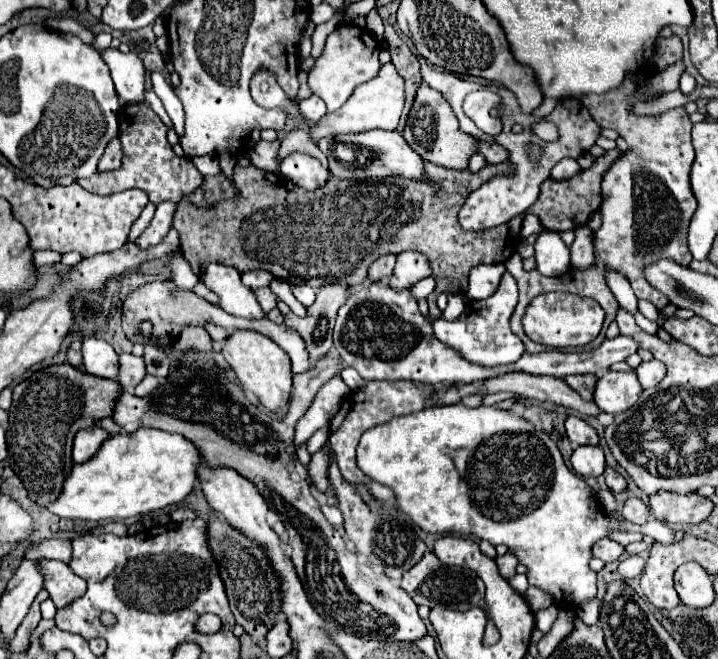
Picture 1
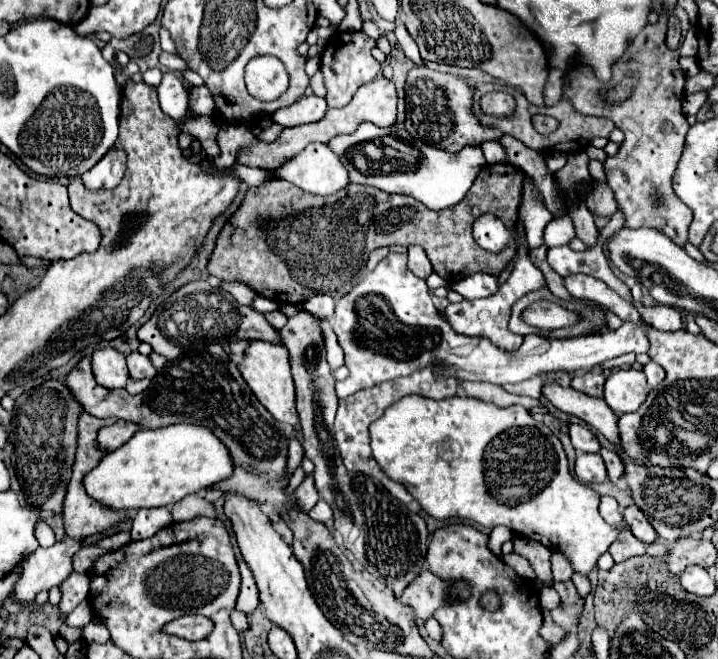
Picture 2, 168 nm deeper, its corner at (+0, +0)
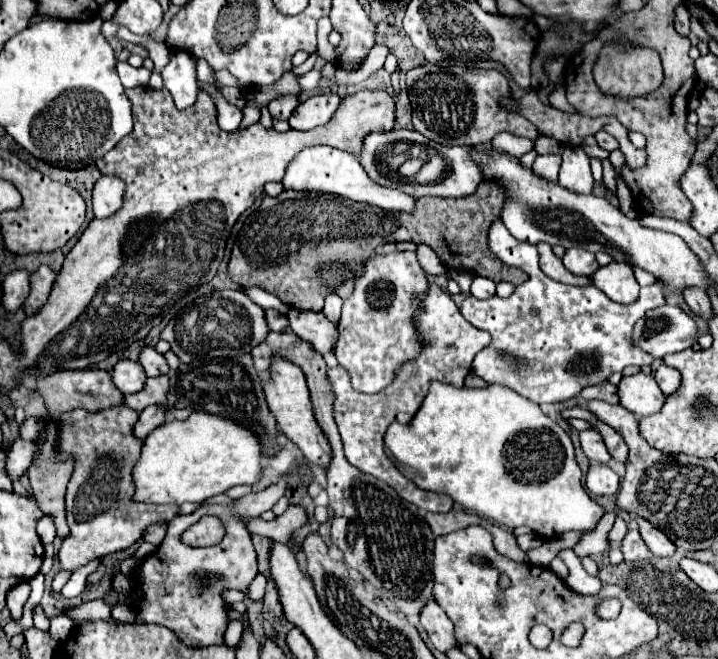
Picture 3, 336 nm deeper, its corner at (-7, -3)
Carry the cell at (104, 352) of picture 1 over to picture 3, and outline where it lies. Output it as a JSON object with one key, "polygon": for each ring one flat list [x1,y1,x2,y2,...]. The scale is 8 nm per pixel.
{"polygon":[[120,359,112,371,112,381,116,387,126,395,126,393,138,393,144,389,146,383,146,373,140,363,130,361,130,359]]}

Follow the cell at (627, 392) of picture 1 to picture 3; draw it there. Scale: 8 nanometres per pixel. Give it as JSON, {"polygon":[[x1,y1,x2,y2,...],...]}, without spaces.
{"polygon":[[642,371,630,377,622,377,618,385,618,395,620,395,620,405,632,411,636,417,646,417,660,411,666,401,654,377,644,375]]}

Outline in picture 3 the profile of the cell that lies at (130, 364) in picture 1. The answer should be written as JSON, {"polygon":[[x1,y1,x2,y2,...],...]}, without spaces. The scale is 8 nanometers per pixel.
{"polygon":[[146,347,140,353,140,365,144,367,148,377,158,377,158,375,166,375,168,373,168,363,166,363,164,355,158,353,154,347]]}

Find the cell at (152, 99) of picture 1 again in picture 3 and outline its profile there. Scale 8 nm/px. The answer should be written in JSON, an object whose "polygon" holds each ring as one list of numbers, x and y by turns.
{"polygon":[[126,27,118,29,118,37,121,40,132,42,144,47,154,63,154,71,160,73,169,61,170,50,165,41,151,39,149,35,136,35]]}

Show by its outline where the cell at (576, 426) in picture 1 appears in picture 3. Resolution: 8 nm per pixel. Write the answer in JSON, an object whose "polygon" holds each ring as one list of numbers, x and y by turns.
{"polygon":[[588,429,580,433,580,443,584,449,584,455,592,461,592,463,608,463,612,457,604,445,602,435,596,429]]}

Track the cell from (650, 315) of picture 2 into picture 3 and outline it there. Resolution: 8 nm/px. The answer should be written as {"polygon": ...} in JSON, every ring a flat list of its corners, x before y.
{"polygon":[[610,263,590,275,592,285,600,287,612,301,634,303,638,299,638,283,628,263]]}

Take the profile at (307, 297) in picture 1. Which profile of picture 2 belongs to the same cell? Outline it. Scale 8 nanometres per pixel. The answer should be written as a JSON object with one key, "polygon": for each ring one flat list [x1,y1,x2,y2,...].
{"polygon":[[315,294,315,296,311,296,309,300,305,300,303,306,305,306,311,314,321,316,321,318,325,318,325,320,331,320,333,308,335,308,333,298,331,298,329,294]]}

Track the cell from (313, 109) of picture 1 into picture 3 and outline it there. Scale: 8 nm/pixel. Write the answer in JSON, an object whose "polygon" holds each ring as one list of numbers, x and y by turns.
{"polygon":[[338,95,308,97,294,109,288,123,292,129,300,129,300,131,308,131,308,129,326,125,330,121,330,117,334,115,334,111,338,109,338,103,340,103]]}

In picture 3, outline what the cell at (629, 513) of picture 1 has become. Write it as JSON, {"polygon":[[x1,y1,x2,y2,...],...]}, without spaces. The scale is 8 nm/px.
{"polygon":[[638,517,638,525,640,525,640,535,646,541,646,545,652,551,654,557,670,557,670,555,674,555,676,545,662,531,658,531,646,519,640,519,640,517]]}

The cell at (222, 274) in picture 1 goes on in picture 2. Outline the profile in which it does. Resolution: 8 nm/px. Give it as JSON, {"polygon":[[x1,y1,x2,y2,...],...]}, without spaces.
{"polygon":[[255,294,251,306,253,306,255,312,259,312,259,314,267,314,267,312,273,312,273,310,277,308,277,302,273,302,273,300,269,300,269,298,261,296,261,294]]}

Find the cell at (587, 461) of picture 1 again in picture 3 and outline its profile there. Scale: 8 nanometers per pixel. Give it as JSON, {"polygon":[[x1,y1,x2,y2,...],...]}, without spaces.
{"polygon":[[592,465,586,475,586,487,598,497,614,495,620,487,620,477,608,465]]}

